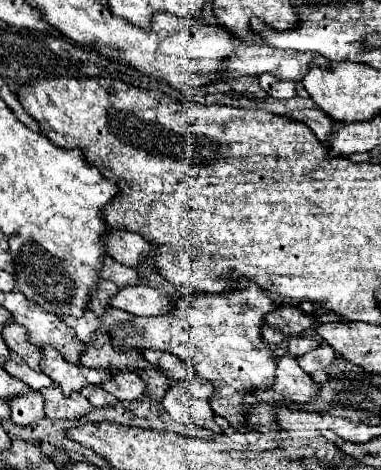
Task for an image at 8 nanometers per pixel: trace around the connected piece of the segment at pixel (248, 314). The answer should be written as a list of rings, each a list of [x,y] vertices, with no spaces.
[[[247,280],[237,282],[237,296],[205,296],[199,300],[189,300],[189,298],[177,298],[175,312],[163,314],[163,316],[153,316],[153,318],[143,318],[135,316],[137,324],[131,324],[131,328],[121,328],[113,332],[113,348],[127,352],[131,348],[145,350],[163,350],[177,354],[183,362],[187,362],[201,378],[207,378],[215,390],[213,390],[213,412],[223,416],[235,430],[247,432],[247,424],[253,420],[251,414],[251,404],[247,404],[247,396],[255,390],[267,390],[275,384],[275,370],[277,370],[277,356],[273,350],[263,342],[261,328],[265,324],[265,314],[273,312],[277,304],[269,298],[263,288],[257,288],[255,284],[247,284]]]

